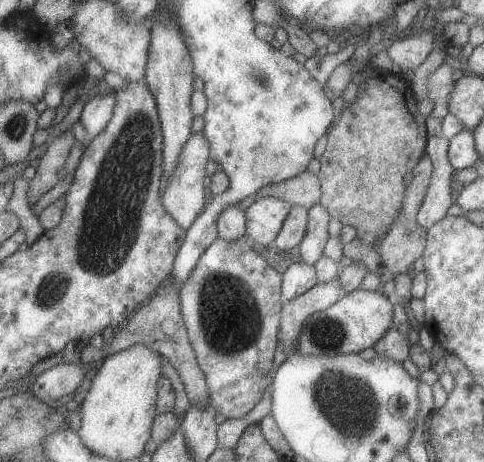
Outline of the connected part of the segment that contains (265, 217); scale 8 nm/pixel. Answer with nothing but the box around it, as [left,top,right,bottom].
[246,197,290,246]

